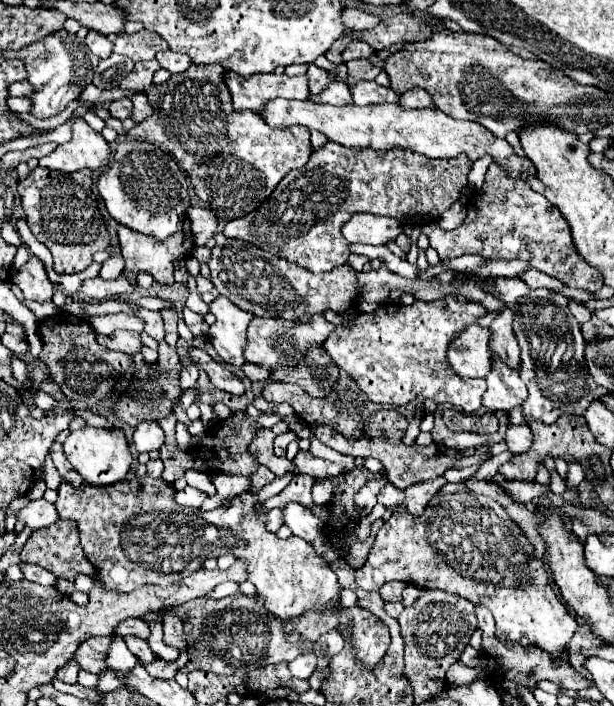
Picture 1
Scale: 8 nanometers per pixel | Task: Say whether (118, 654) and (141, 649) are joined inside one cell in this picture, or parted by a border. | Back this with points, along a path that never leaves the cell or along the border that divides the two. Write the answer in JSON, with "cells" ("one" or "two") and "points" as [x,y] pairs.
{"cells":"two","points":[[124,637],[127,648],[139,659],[140,663]]}

